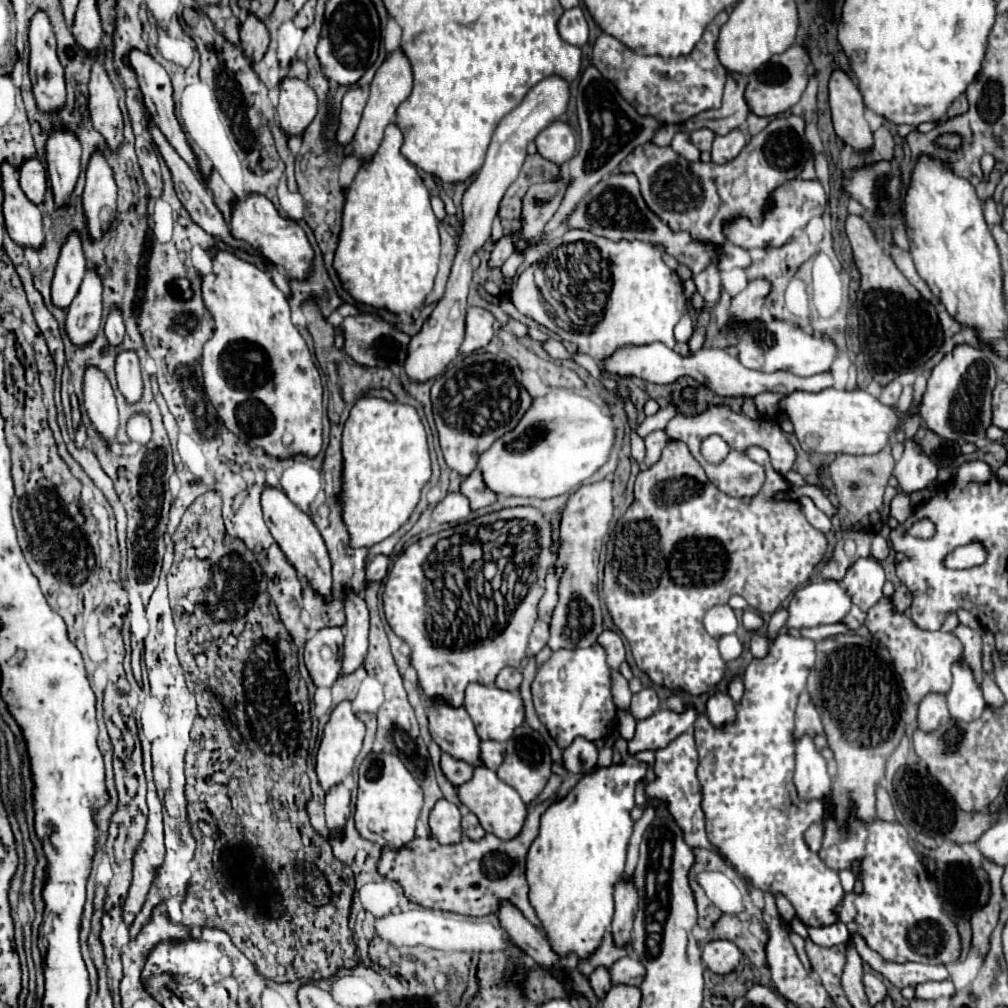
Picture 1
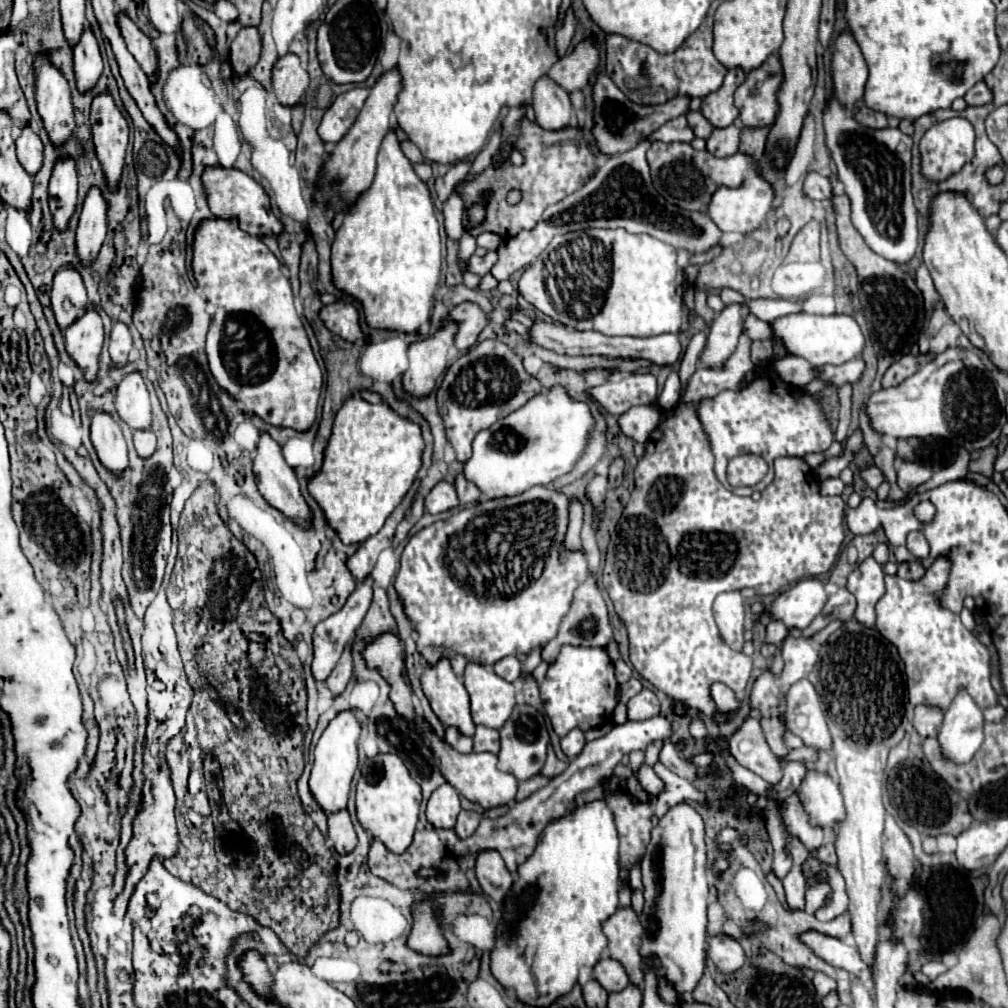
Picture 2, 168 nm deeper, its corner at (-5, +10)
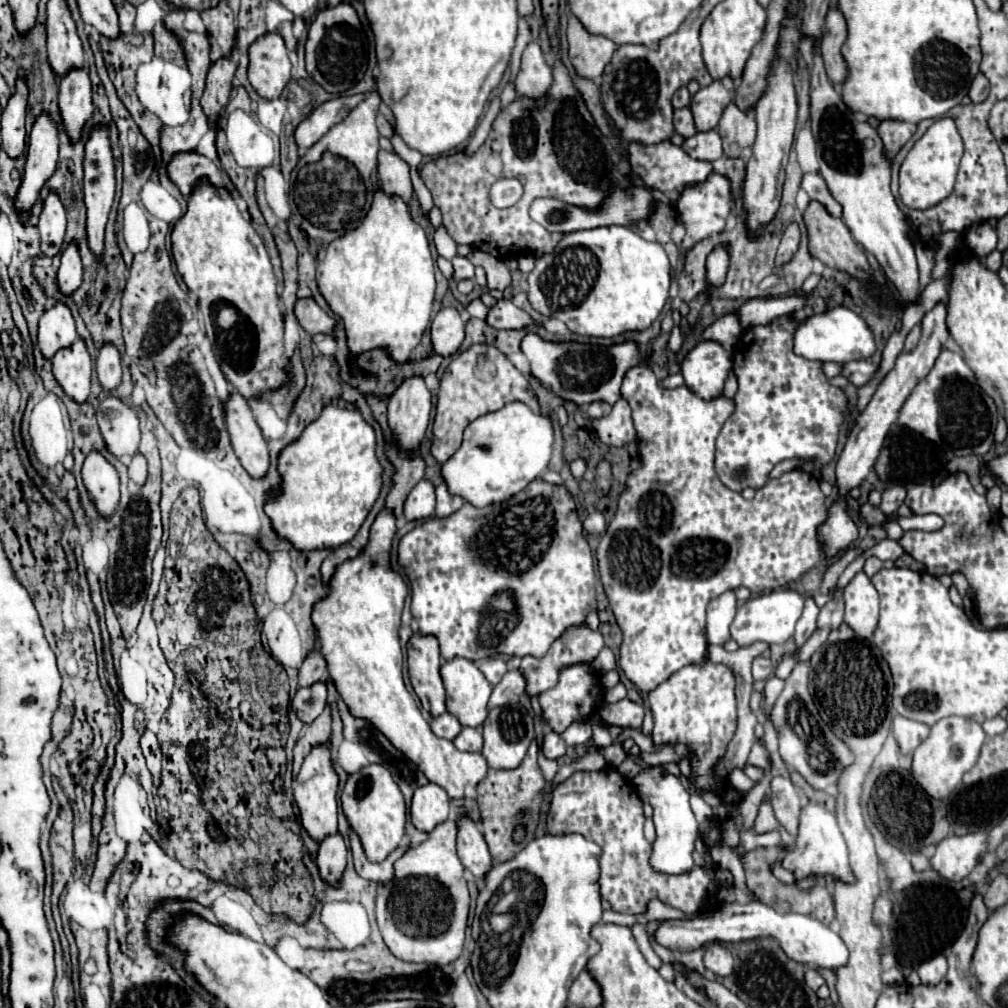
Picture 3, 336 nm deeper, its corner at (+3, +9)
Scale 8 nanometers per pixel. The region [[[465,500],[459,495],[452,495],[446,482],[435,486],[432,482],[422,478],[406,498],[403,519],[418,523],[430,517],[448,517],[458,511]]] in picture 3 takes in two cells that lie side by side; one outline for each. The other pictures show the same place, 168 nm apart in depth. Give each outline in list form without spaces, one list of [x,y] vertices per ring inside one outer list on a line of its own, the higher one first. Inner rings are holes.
[[[422,478],[406,498],[403,510],[403,519],[418,523],[435,516],[436,492],[435,485]]]
[[[442,482],[442,484],[437,484],[435,486],[436,492],[436,508],[435,508],[435,516],[436,517],[448,517],[458,511],[462,505],[464,505],[465,500],[459,495],[452,495],[450,490],[447,487],[446,482]]]

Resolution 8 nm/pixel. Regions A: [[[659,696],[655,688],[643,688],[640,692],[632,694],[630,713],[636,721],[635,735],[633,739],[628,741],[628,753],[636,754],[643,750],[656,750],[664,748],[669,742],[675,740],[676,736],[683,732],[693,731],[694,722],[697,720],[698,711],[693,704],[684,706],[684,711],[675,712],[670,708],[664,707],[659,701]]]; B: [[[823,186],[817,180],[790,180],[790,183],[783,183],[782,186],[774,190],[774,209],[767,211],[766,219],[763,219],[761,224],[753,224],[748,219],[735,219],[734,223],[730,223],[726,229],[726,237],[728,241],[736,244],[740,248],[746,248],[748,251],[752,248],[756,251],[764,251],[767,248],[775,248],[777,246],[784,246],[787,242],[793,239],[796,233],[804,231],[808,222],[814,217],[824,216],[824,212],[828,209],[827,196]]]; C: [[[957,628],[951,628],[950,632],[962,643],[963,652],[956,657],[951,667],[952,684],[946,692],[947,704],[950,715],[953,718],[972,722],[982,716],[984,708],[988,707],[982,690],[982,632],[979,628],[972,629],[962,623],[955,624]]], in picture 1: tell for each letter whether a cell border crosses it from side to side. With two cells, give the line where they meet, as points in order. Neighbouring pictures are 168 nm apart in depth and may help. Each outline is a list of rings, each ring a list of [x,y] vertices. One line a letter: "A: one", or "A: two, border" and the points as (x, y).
A: two, border (662, 706), (650, 715), (635, 720)
B: one
C: two, border (963, 651), (965, 659), (973, 670), (974, 676), (980, 683)

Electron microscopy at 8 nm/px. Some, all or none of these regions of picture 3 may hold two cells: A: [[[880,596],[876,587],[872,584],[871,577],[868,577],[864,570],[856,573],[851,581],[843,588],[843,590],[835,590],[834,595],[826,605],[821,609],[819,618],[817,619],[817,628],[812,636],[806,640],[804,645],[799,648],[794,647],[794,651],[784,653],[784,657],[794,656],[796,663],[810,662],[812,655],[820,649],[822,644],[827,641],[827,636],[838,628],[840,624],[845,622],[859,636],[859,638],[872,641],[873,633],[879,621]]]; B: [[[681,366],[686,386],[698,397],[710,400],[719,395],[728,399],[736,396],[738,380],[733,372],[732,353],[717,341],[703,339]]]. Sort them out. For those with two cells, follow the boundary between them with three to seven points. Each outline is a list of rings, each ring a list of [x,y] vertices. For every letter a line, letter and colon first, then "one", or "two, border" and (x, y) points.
A: two, border (843, 590), (844, 606), (843, 621)
B: two, border (732, 370), (725, 378), (722, 387), (723, 394)

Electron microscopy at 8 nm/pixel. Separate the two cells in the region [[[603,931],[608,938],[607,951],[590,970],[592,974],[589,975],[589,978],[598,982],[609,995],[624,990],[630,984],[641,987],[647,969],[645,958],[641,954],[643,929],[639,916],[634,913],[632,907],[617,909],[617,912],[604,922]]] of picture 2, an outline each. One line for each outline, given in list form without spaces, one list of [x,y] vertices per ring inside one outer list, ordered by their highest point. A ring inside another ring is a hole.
[[[632,907],[617,909],[611,918],[603,924],[603,931],[608,938],[606,955],[622,964],[630,984],[643,985],[646,963],[641,954],[643,929],[639,916]]]
[[[603,955],[600,961],[590,970],[589,978],[598,982],[608,994],[620,992],[630,985],[628,974],[620,962]]]

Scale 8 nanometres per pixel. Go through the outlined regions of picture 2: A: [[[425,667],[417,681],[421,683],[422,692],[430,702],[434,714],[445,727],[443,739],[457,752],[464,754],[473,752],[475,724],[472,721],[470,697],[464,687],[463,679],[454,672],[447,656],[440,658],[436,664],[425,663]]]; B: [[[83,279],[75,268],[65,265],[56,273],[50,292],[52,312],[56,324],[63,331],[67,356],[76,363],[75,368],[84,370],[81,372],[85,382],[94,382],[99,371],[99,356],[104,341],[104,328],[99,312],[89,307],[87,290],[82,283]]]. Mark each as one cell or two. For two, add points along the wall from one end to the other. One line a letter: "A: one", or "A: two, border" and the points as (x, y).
A: two, border (445, 727), (448, 724), (453, 725), (466, 735), (472, 737)
B: two, border (88, 306), (82, 315), (63, 331)

